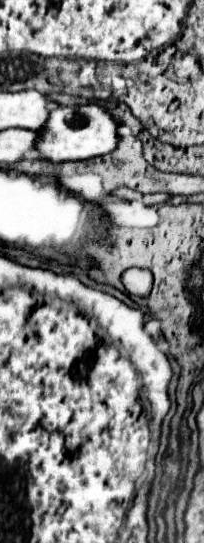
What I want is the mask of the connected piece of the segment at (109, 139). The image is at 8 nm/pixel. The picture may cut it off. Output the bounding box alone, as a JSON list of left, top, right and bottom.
[36,103,120,161]

